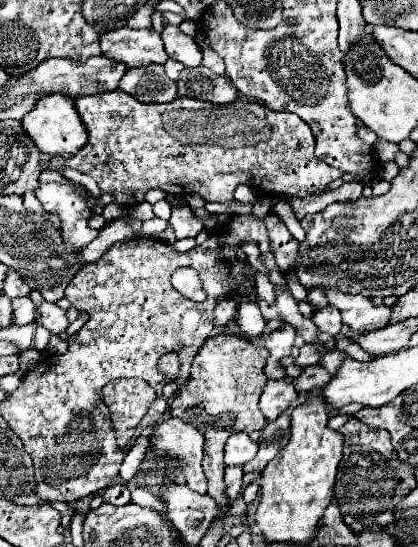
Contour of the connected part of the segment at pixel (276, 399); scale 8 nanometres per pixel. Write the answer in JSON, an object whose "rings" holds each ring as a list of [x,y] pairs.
{"rings":[[[268,381],[260,395],[260,409],[268,421],[278,419],[288,407],[298,399],[296,389],[292,387],[290,381]]]}

